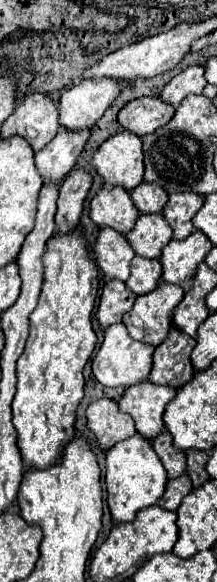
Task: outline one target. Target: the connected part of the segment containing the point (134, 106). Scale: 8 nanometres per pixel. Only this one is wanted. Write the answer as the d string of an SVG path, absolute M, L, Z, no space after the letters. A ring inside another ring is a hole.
M139 97L129 101L119 111L119 123L123 129L143 137L163 127L175 115L175 107L163 103L159 97Z

